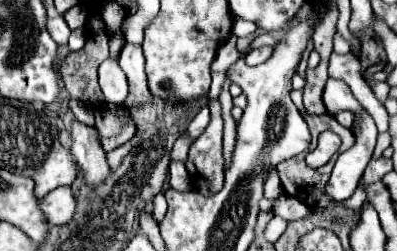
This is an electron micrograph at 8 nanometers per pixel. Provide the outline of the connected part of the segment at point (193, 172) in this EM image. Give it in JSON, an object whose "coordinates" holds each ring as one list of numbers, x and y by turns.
{"coordinates":[[219,100,209,104,211,120,205,132,191,144,187,172,195,192,213,196,223,188,223,118]]}

